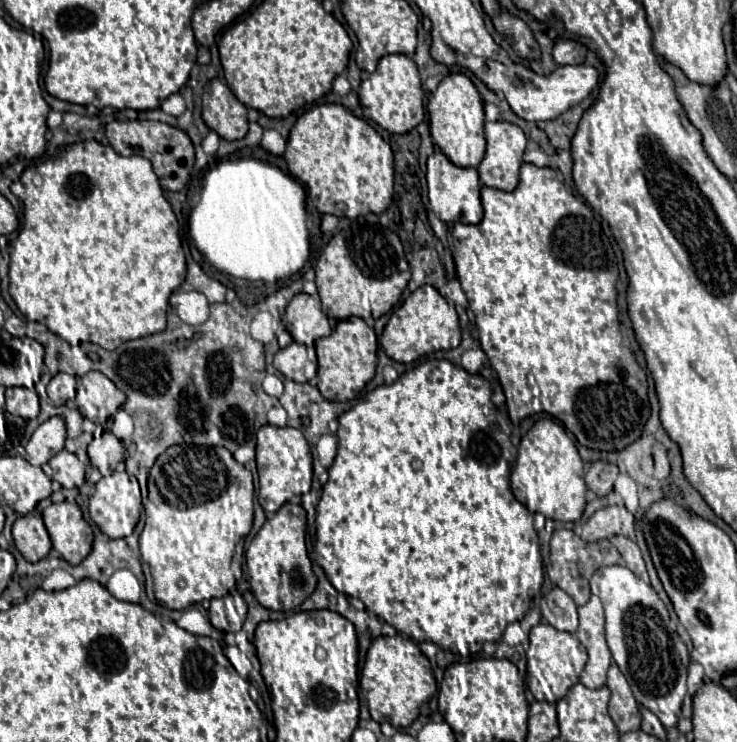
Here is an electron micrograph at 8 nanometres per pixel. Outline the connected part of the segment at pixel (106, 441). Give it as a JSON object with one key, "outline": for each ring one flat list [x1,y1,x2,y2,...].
{"outline":[[98,431,88,445,88,457,92,467,96,467,102,475,110,475,122,461,124,447,110,431]]}

